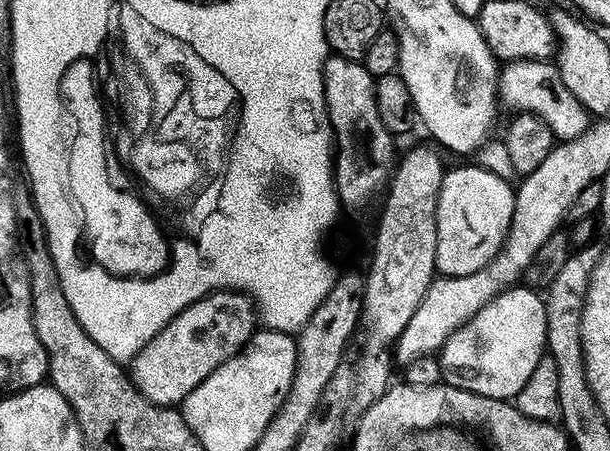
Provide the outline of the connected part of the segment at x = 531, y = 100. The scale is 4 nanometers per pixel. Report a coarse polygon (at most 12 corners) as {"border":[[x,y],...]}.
{"border":[[509,60],[497,100],[533,112],[556,141],[587,129],[589,113],[554,63]]}

